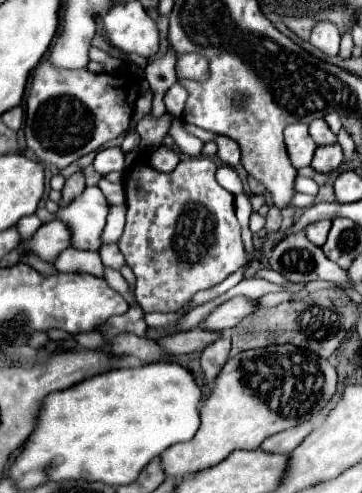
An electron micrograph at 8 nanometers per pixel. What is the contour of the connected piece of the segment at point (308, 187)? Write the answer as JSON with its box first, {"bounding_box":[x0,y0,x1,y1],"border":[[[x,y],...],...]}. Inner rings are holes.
{"bounding_box":[295,177,319,195],"border":[[[297,177],[295,181],[295,189],[297,193],[309,193],[309,195],[317,195],[319,185],[311,179],[311,177]]]}

